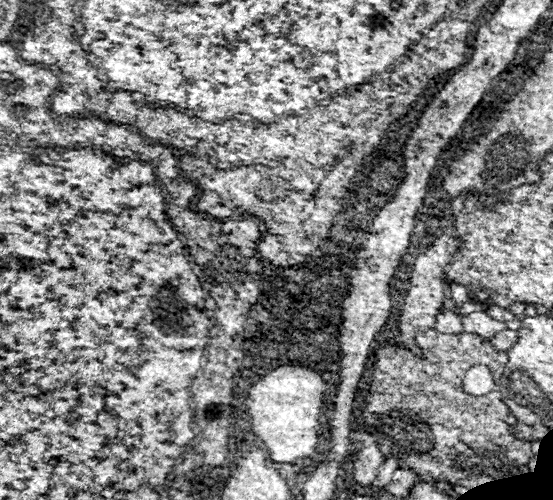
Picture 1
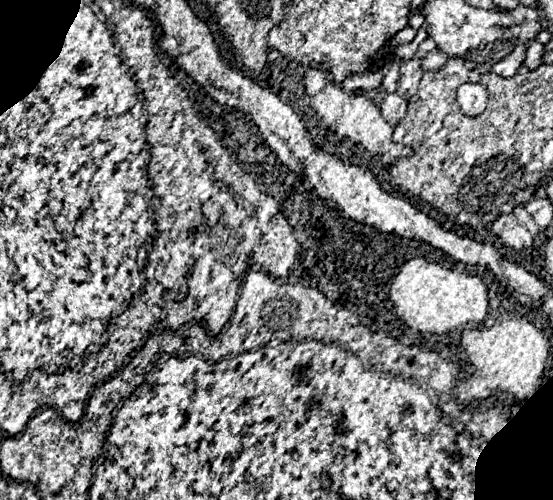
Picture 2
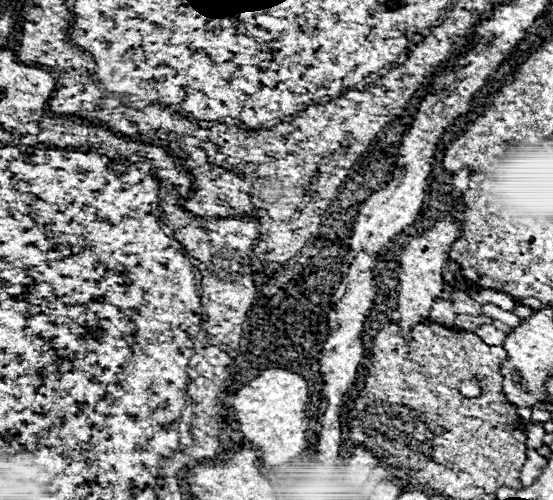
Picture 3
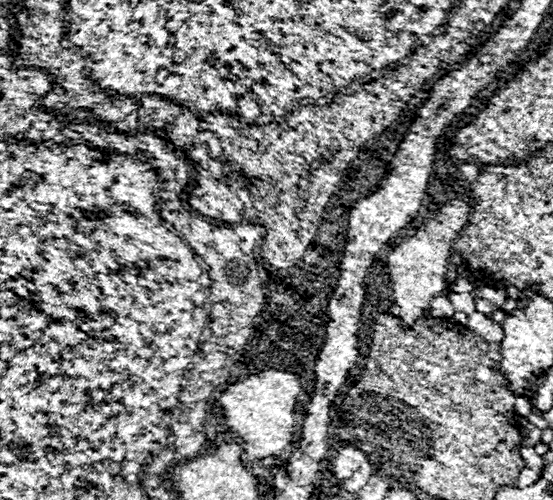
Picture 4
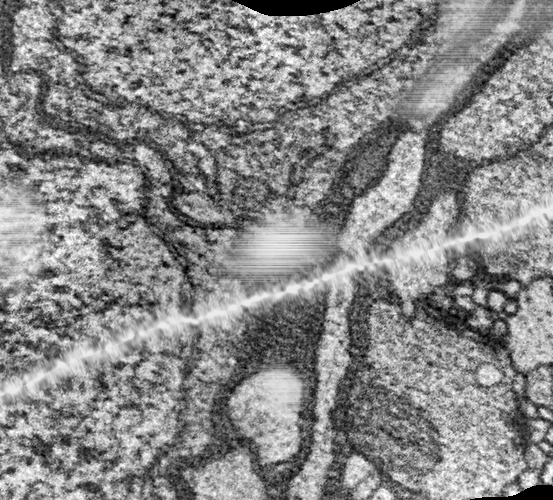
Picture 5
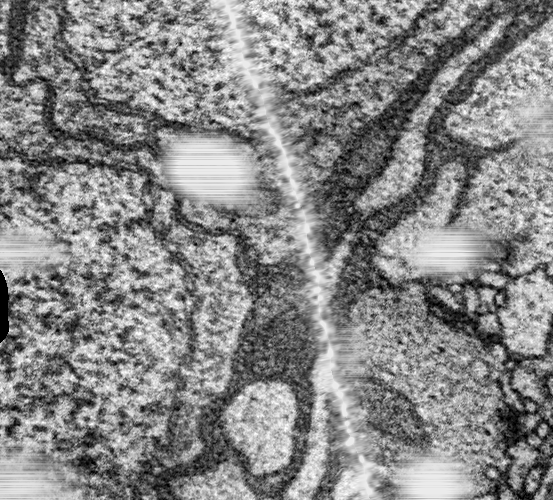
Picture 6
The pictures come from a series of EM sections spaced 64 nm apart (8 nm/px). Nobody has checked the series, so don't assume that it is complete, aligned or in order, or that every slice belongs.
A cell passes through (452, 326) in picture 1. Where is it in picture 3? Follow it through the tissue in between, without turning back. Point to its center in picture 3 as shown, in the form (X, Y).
(442, 313)

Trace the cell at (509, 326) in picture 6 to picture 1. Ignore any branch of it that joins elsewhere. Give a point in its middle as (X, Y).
(542, 392)

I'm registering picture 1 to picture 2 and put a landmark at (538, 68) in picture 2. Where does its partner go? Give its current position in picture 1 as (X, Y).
(523, 434)

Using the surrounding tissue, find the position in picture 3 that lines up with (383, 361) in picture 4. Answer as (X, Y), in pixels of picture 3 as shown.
(382, 362)

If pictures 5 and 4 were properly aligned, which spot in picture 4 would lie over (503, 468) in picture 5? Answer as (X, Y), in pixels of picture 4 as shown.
(496, 469)

